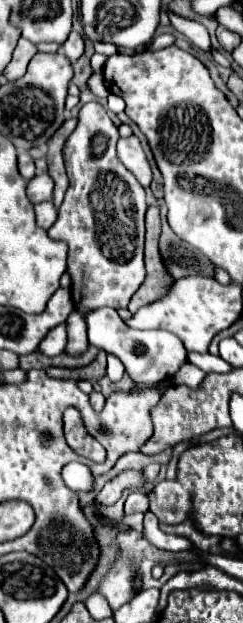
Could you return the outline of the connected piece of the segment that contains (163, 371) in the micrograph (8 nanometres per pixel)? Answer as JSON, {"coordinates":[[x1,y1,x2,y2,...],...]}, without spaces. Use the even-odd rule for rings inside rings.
{"coordinates":[[95,308,85,314,87,324,87,338,89,344,103,348,105,352,115,354,123,364,125,372,135,382,161,382,171,380,173,374,181,368,181,364,187,360,187,352,183,342,167,332,167,330,133,330,123,324,115,308]]}

